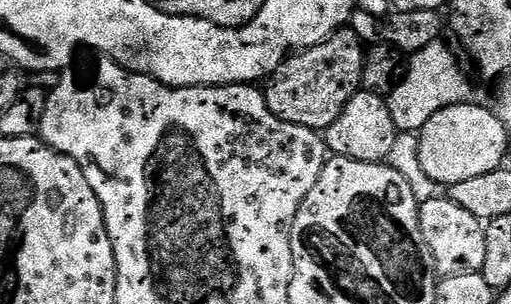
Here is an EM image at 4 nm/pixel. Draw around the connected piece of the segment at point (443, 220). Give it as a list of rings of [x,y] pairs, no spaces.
[[[438,195],[420,204],[419,222],[421,235],[425,235],[425,243],[429,243],[435,272],[440,278],[482,273],[489,255],[489,238],[484,222],[469,215],[465,207],[457,207],[457,203],[453,203],[447,195]]]

